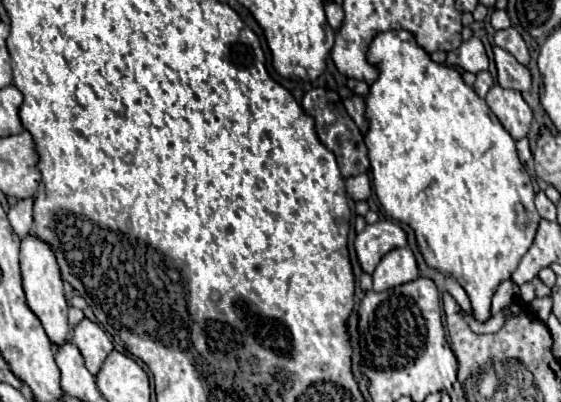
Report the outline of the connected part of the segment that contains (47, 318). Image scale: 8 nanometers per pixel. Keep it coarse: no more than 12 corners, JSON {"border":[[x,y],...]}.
{"border":[[22,238],[20,272],[28,308],[52,348],[68,336],[68,304],[54,252]]}

